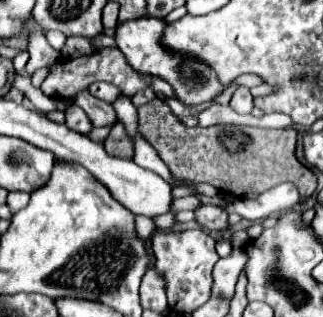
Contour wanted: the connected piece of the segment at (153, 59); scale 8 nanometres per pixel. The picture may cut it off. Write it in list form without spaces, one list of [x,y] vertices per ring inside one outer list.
[[[139,17],[139,19],[119,23],[115,29],[117,49],[123,51],[123,55],[127,57],[127,63],[135,67],[137,71],[157,75],[165,79],[167,83],[171,83],[171,87],[175,89],[175,95],[187,105],[203,103],[217,97],[223,91],[223,85],[215,79],[215,73],[209,67],[203,67],[203,63],[195,59],[183,59],[181,55],[171,55],[169,51],[159,47],[159,35],[163,33],[163,27],[165,27],[165,21],[155,17]]]

